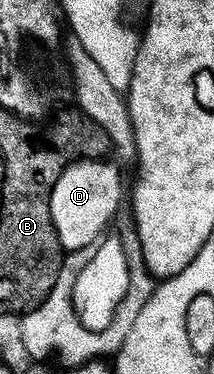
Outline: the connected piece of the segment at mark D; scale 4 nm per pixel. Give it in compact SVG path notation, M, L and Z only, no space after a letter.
M101 159L74 161L60 170L50 195L50 215L61 250L71 251L87 245L96 245L101 234L109 228L116 209L122 204L119 168L121 169L121 166L111 160Z

